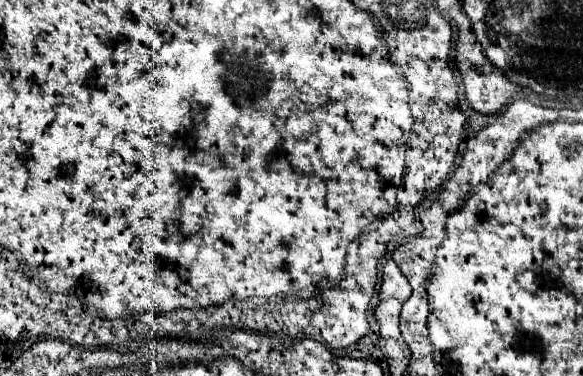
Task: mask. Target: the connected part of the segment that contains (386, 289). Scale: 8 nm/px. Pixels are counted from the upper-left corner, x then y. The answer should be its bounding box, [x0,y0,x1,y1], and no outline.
[380,260,412,302]

